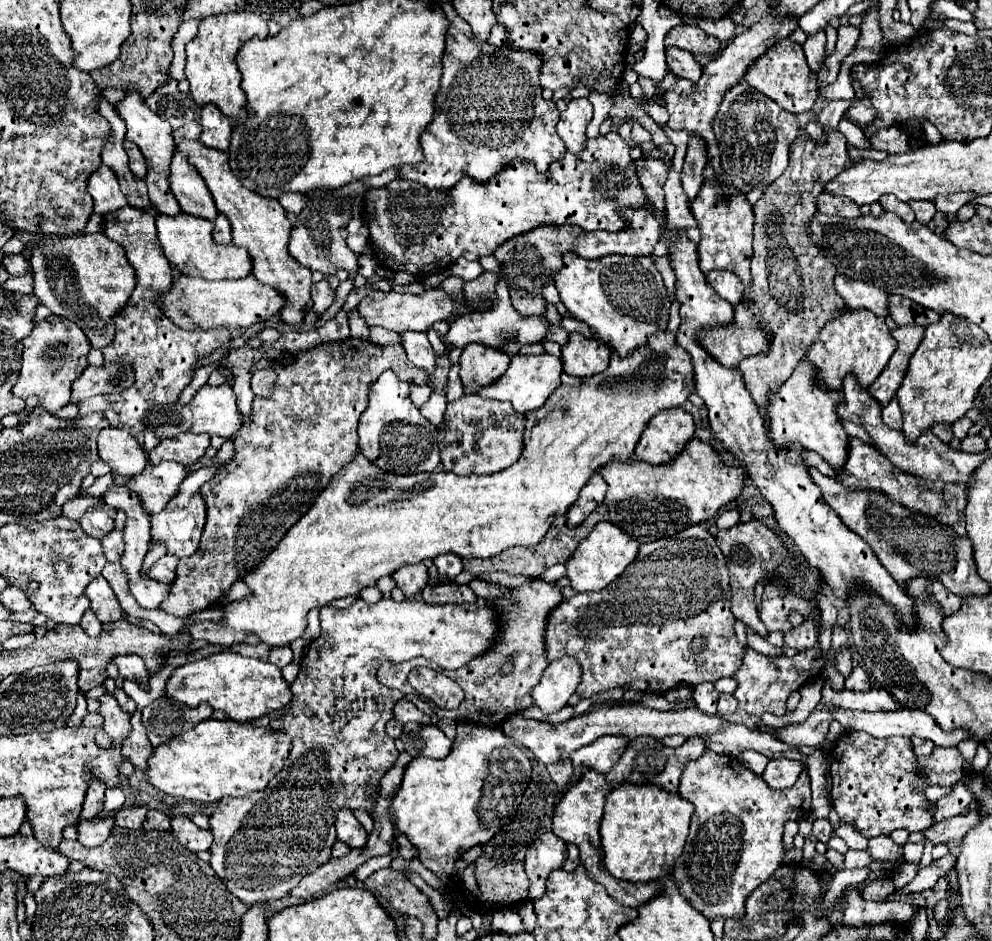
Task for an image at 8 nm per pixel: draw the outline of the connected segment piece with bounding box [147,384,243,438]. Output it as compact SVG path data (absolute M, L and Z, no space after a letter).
M229 384L203 386L187 406L179 408L179 416L175 416L175 418L171 414L161 414L161 416L167 416L169 418L169 424L151 422L147 426L149 430L155 430L157 436L161 436L161 438L177 436L181 432L195 432L195 434L207 432L207 434L217 434L217 436L223 436L223 438L231 438L243 426L243 418L241 418L239 408L237 408L235 392L231 390Z

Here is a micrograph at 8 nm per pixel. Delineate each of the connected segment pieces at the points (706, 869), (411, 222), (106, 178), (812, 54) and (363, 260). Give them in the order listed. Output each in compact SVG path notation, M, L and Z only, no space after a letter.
M705 750L701 758L689 762L681 776L679 796L689 800L695 806L691 818L691 830L683 848L683 854L677 858L673 868L673 880L685 900L693 904L705 918L735 918L739 920L745 914L745 900L747 896L763 882L767 882L773 872L783 862L783 824L789 818L801 820L811 812L810 778L806 768L799 776L799 780L785 790L773 790L765 784L765 780L753 774L745 764L741 764L733 756L715 754L713 750Z
M609 132L607 136L587 140L587 148L579 154L565 152L563 160L553 162L545 174L537 172L533 164L513 160L499 176L485 184L473 184L469 176L463 176L463 180L457 182L447 194L439 190L427 190L417 182L397 178L391 184L369 190L365 194L363 220L371 232L371 244L375 248L373 254L383 268L387 268L389 272L405 270L423 276L429 272L445 270L461 256L467 260L491 256L495 248L499 248L509 238L529 232L541 224L579 226L585 232L621 232L627 228L629 222L619 214L619 208L649 208L649 204L641 182L637 180L635 160L629 156L629 144L619 136L619 132Z
M101 166L89 176L87 182L87 192L93 198L93 212L99 216L105 216L109 212L117 212L127 204L127 198L123 196L117 176L111 168Z
M821 28L821 32L815 32L813 36L807 36L807 40L803 44L803 50L805 50L805 58L807 58L809 68L813 72L819 72L821 60L825 56L825 30Z
M359 254L359 274L361 276L365 276L365 278L369 278L373 272L375 272L375 260L371 258L371 256L367 256L367 254Z

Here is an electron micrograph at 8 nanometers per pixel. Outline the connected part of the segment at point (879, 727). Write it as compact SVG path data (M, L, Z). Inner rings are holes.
M835 710L833 718L845 728L845 730L863 730L875 738L889 738L889 736L919 736L931 740L935 746L957 746L963 740L971 740L971 734L965 730L953 730L953 732L943 732L941 726L929 716L927 712L921 710L897 710L897 712L877 712L877 714L865 714L865 712L853 712L853 710Z

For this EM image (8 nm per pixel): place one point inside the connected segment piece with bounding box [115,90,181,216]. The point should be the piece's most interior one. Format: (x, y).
(152, 134)

